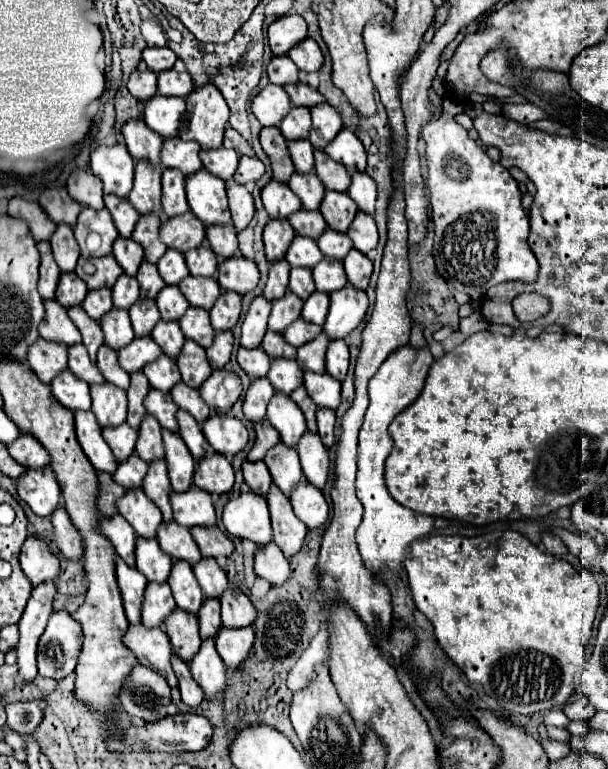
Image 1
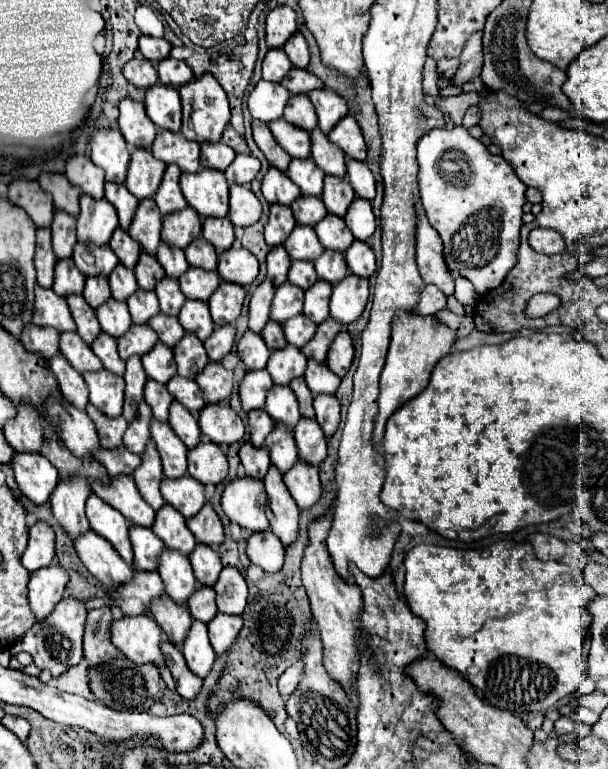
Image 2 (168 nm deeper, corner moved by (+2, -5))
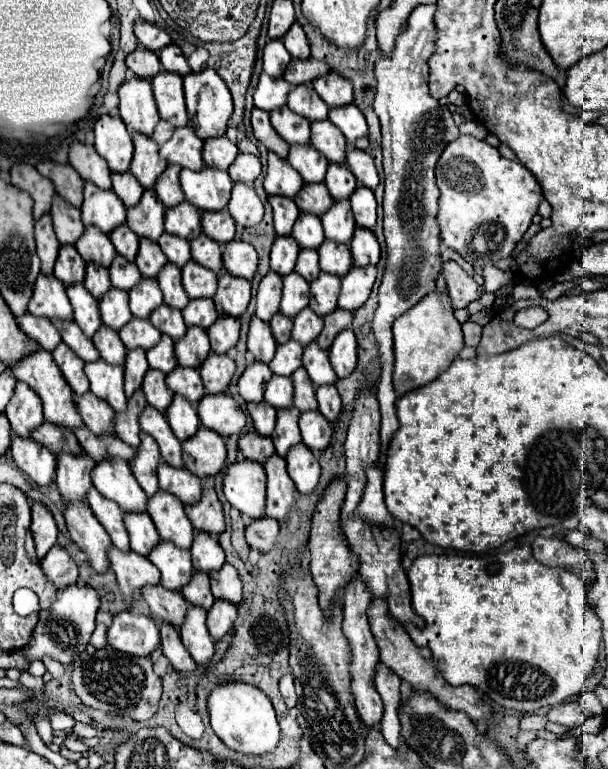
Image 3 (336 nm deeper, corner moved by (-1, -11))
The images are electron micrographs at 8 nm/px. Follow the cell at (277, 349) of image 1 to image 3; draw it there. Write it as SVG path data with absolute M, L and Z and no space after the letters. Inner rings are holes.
M276 313L270 319L270 325L272 325L272 333L274 333L274 339L278 345L282 345L290 339L290 335L292 335L292 319L290 317Z

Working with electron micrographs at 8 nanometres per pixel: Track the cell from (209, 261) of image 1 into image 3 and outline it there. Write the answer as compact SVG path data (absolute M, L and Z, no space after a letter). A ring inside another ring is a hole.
M200 235L196 239L190 241L192 245L192 259L198 261L200 265L204 265L206 269L218 273L222 269L222 247L218 241Z

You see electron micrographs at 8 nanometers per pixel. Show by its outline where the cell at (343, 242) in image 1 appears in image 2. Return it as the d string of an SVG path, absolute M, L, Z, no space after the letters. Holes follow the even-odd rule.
M327 215L321 221L321 225L317 225L315 233L317 233L317 237L325 249L339 251L339 253L345 253L345 249L355 241L355 237L349 233L349 229L341 217L329 217Z

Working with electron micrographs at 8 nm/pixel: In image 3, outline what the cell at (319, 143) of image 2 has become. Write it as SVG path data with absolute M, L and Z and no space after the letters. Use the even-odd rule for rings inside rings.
M324 119L324 121L312 121L310 129L312 129L310 143L322 155L326 155L328 161L332 161L332 163L344 163L346 139L340 133L340 129L332 121L328 121L328 119Z

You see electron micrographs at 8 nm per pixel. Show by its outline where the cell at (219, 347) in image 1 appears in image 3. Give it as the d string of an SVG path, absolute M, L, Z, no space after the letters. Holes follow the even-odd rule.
M220 315L212 327L208 327L208 337L210 345L216 353L226 353L238 343L238 333L240 333L240 319L230 317L230 315Z

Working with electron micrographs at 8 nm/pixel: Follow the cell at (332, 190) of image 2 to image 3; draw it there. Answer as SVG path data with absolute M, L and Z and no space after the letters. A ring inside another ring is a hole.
M330 163L324 183L336 201L350 197L356 189L356 177L346 163Z

